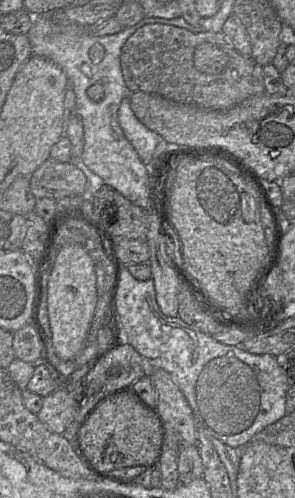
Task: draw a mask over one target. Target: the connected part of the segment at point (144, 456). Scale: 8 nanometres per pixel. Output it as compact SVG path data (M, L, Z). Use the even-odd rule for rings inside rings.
M132 391L106 400L80 431L82 450L91 465L106 474L112 470L144 466L153 469L158 464L164 428L156 411Z

